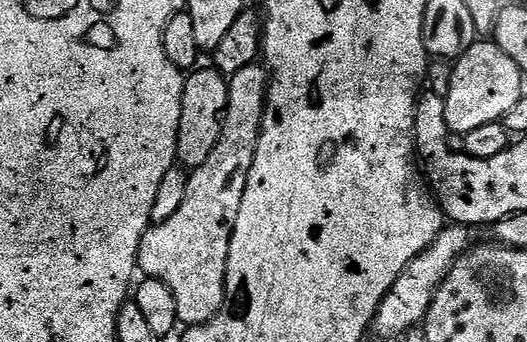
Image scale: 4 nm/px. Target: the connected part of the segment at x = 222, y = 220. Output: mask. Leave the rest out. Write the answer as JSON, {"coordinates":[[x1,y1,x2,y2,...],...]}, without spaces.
{"coordinates":[[254,63,247,67,243,67,241,71,237,71,229,77,227,82,227,90,229,91,229,99,227,100,227,115,223,118,223,130,219,136,217,147,213,151,213,155,209,155,209,159,205,159,205,163,201,163,201,167,197,167,187,179,187,190,185,191,185,200,181,203,181,207,177,207,177,215,173,215,169,219,165,219,165,223,160,225,152,224,147,234,141,239,141,247,139,248,139,256,137,258,137,269,144,278,152,277,161,283,165,283,165,287,169,287,169,291,173,291,173,295,177,299,177,315,180,322,184,326,204,325,216,317,223,311,223,300,227,292,225,291,225,279,227,278,227,260,229,259,229,243,231,242,231,232,237,223,237,211,241,211,241,199,245,195,245,183,249,179,249,171,253,167,253,155,257,151,257,143,259,142,259,132,261,131,261,123,263,122,263,106,267,95,268,74,265,72,264,66]]}

